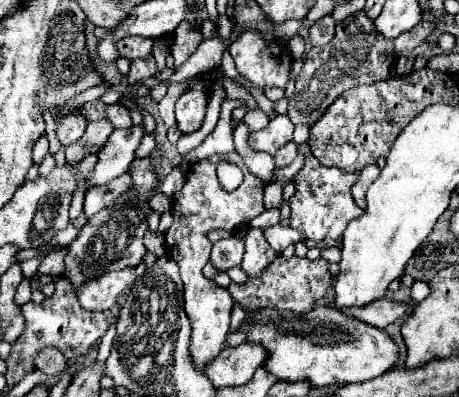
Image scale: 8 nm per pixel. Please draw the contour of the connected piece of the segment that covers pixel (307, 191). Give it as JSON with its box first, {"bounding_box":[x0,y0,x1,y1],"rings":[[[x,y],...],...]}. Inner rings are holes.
{"bounding_box":[289,155,363,249],"rings":[[[315,155],[305,157],[303,169],[295,175],[295,195],[289,201],[291,207],[291,227],[299,229],[303,233],[303,243],[307,249],[319,247],[339,247],[347,223],[363,213],[361,207],[355,205],[351,197],[351,187],[359,179],[359,173],[341,173],[337,167],[323,167]]]}

